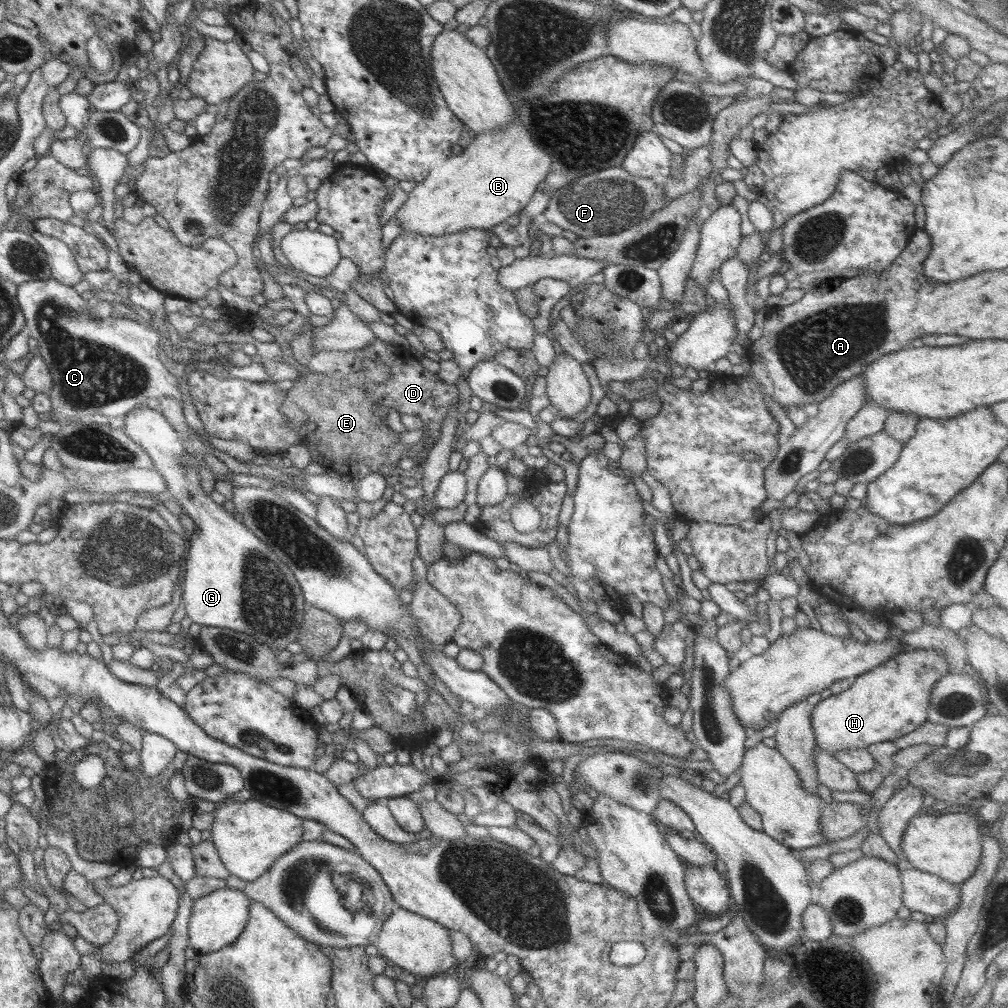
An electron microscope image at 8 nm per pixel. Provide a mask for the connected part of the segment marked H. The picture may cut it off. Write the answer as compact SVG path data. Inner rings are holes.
M915 650L896 653L894 659L887 659L885 663L851 680L851 686L840 694L835 694L820 700L810 713L811 732L816 746L833 756L840 750L865 749L871 744L891 742L915 730L926 720L929 708L929 692L937 680L947 673L945 657L937 650Z

